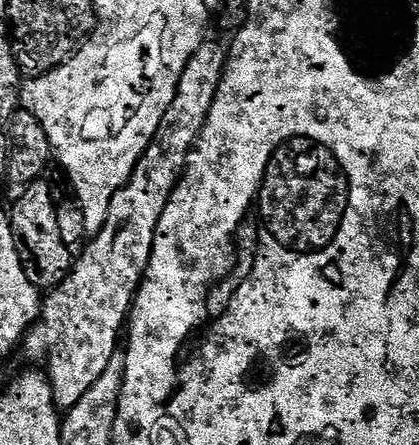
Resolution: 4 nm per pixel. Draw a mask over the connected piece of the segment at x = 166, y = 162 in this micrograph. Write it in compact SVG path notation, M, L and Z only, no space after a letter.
M207 39L194 52L192 59L188 59L188 67L184 67L184 75L180 75L180 83L176 87L176 99L172 99L172 107L168 107L152 143L136 163L129 183L114 193L104 227L99 233L93 234L91 241L94 242L79 257L77 254L66 278L55 289L49 290L48 296L42 302L41 317L35 321L33 329L24 338L27 355L34 361L46 360L47 367L45 366L44 372L50 378L54 403L59 410L65 411L80 403L88 387L92 387L92 383L96 383L96 379L100 379L100 375L108 371L108 363L112 363L112 359L119 352L118 332L121 329L123 332L127 324L130 306L134 304L134 294L138 292L138 285L146 274L160 215L164 215L164 207L182 178L188 155L208 119L208 111L216 99L216 91L224 75L227 56L227 50L223 46L221 49L213 39Z

